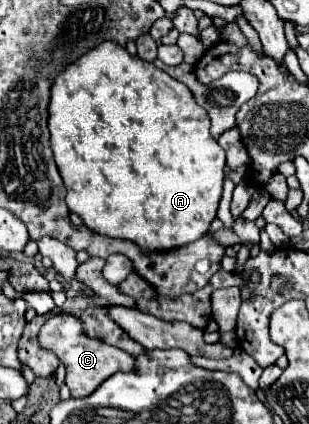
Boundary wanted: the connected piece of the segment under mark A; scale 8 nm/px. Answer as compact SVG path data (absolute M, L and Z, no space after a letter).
M99 44L89 54L81 56L73 64L67 64L53 82L51 100L49 100L49 132L51 132L51 150L55 156L55 164L63 178L67 190L67 206L71 212L83 218L83 224L97 234L111 236L111 238L125 238L139 244L143 250L169 250L177 246L191 244L199 240L207 230L211 220L217 216L221 190L223 190L223 176L225 176L225 150L217 144L217 140L209 134L209 116L205 108L197 106L193 94L185 84L171 78L163 70L155 68L153 64L141 60L139 56L131 56L121 44Z

